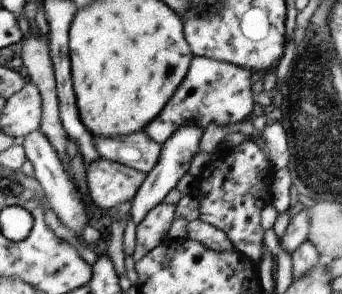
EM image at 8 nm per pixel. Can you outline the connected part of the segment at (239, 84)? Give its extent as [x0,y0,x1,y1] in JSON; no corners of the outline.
[145,56,260,145]

